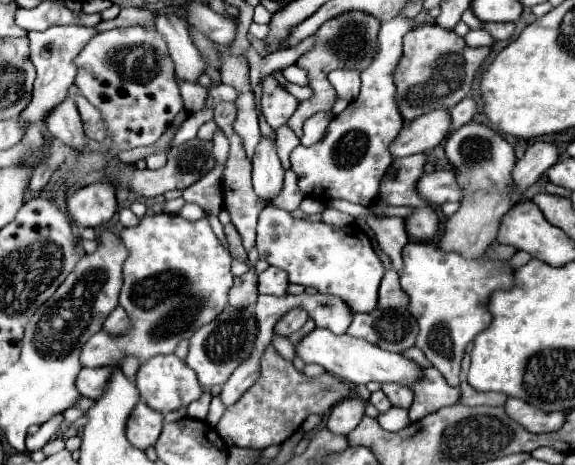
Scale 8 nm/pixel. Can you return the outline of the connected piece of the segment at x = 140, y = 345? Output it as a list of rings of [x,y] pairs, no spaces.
[[[174,213],[144,215],[138,227],[122,231],[122,241],[128,247],[130,255],[124,263],[124,285],[120,291],[120,305],[130,317],[130,329],[122,337],[114,337],[106,331],[92,335],[80,353],[80,363],[84,367],[104,367],[112,363],[118,365],[124,357],[138,357],[140,361],[144,361],[160,353],[174,353],[176,345],[182,339],[190,339],[202,325],[214,321],[214,317],[218,317],[224,311],[228,301],[228,289],[234,281],[230,271],[232,257],[210,229],[208,219],[192,223]]]

